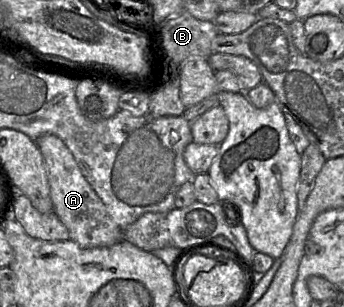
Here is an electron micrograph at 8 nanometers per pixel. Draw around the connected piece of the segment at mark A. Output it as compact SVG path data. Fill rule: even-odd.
M42 135L34 141L44 160L53 212L68 229L69 240L82 248L109 247L121 242L123 230L112 220L65 143L56 135Z

